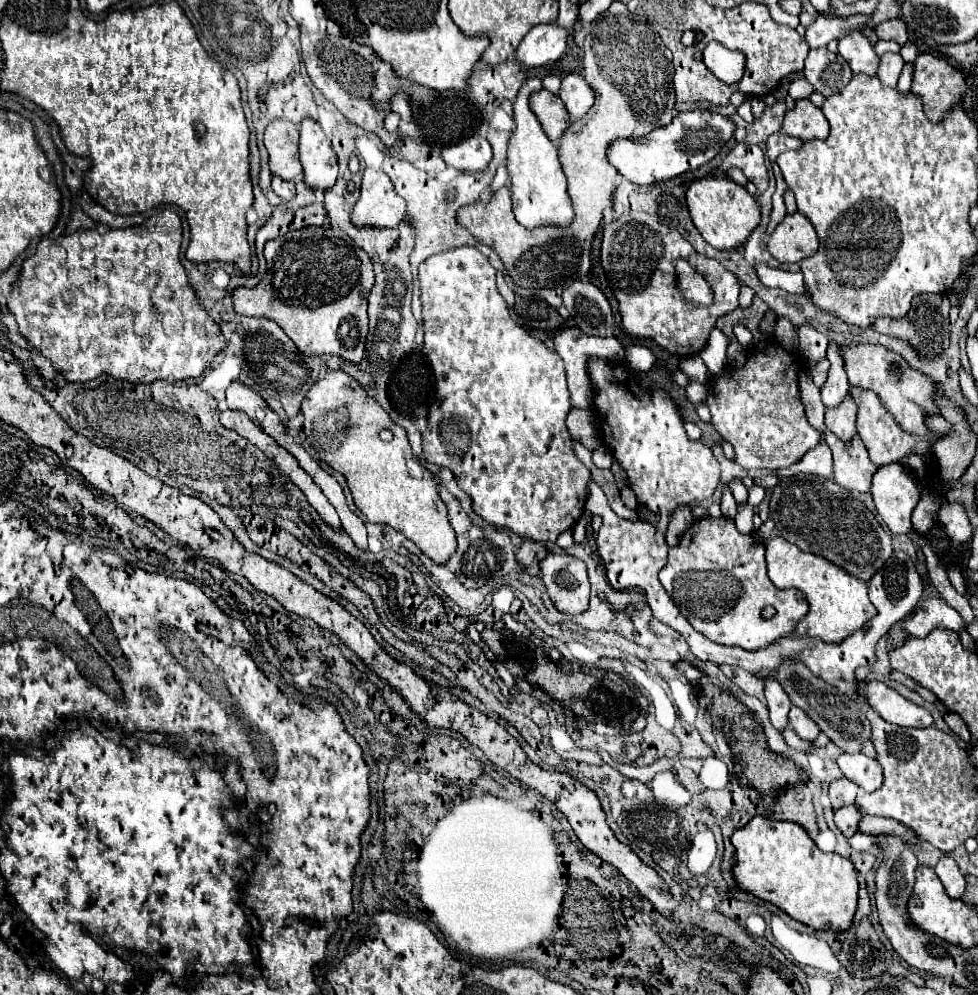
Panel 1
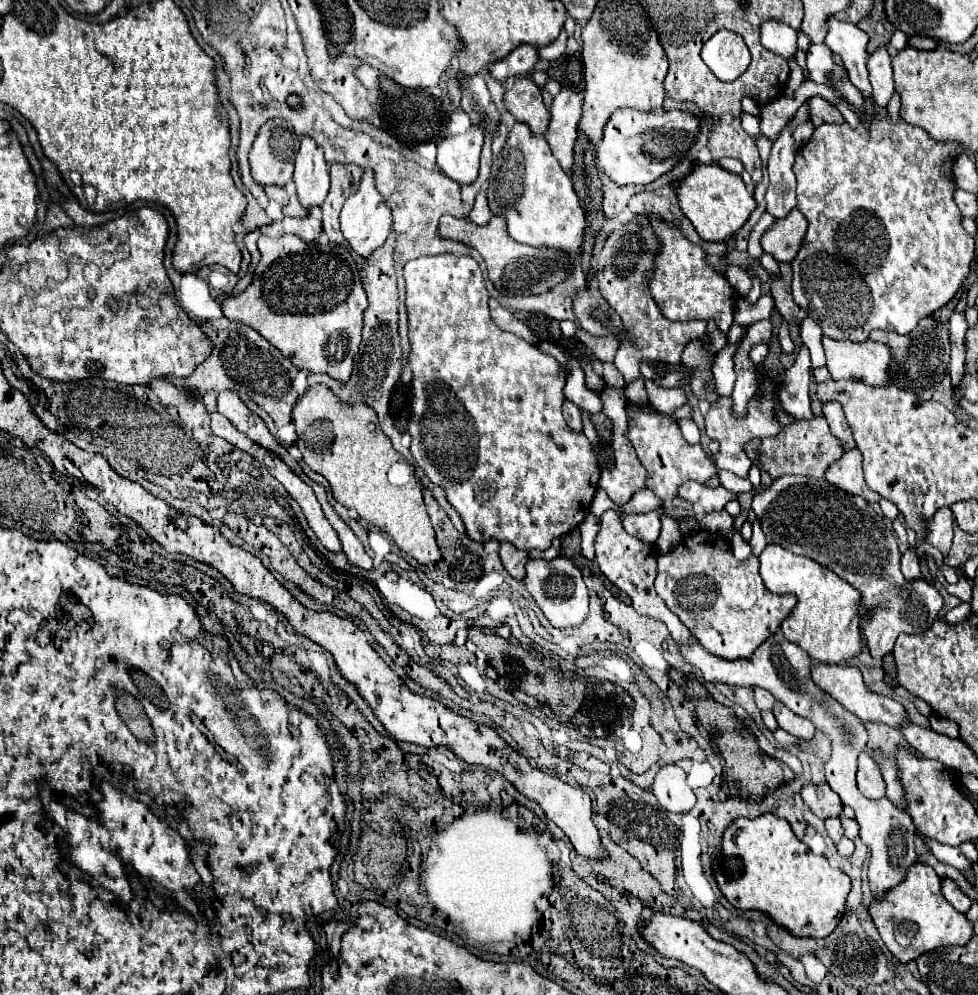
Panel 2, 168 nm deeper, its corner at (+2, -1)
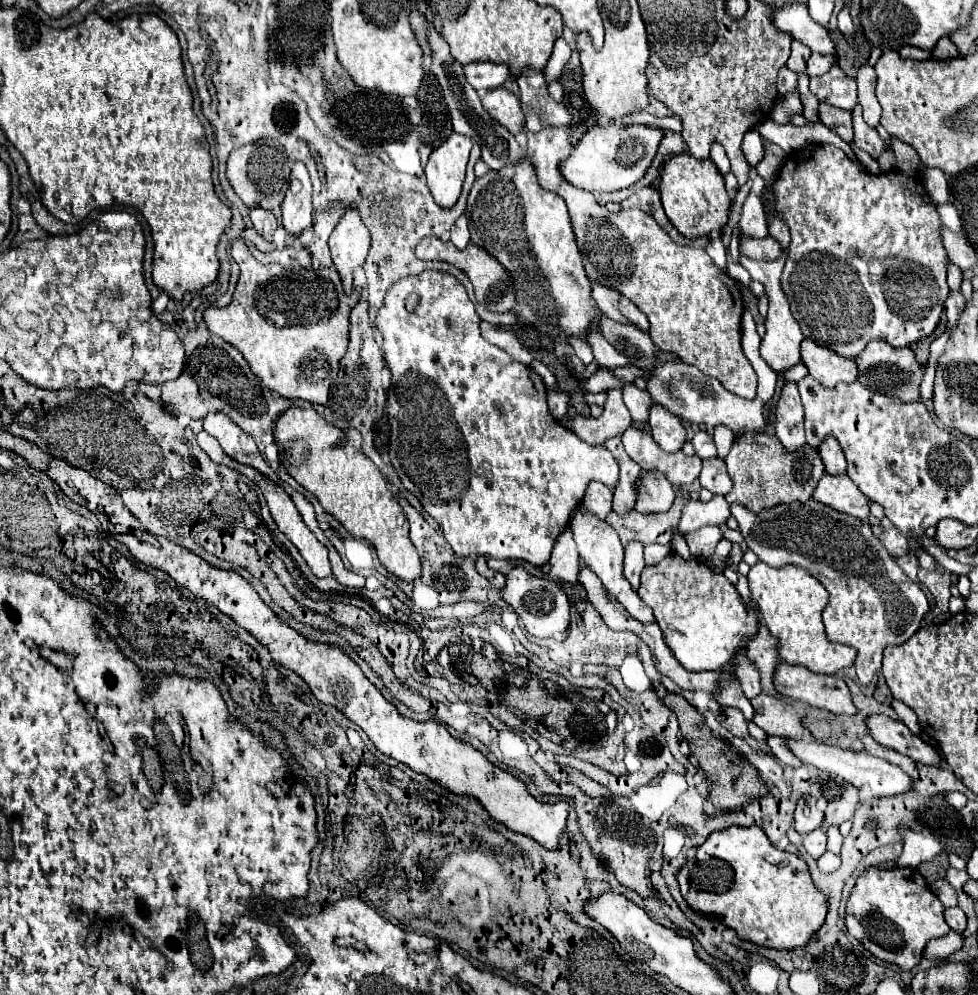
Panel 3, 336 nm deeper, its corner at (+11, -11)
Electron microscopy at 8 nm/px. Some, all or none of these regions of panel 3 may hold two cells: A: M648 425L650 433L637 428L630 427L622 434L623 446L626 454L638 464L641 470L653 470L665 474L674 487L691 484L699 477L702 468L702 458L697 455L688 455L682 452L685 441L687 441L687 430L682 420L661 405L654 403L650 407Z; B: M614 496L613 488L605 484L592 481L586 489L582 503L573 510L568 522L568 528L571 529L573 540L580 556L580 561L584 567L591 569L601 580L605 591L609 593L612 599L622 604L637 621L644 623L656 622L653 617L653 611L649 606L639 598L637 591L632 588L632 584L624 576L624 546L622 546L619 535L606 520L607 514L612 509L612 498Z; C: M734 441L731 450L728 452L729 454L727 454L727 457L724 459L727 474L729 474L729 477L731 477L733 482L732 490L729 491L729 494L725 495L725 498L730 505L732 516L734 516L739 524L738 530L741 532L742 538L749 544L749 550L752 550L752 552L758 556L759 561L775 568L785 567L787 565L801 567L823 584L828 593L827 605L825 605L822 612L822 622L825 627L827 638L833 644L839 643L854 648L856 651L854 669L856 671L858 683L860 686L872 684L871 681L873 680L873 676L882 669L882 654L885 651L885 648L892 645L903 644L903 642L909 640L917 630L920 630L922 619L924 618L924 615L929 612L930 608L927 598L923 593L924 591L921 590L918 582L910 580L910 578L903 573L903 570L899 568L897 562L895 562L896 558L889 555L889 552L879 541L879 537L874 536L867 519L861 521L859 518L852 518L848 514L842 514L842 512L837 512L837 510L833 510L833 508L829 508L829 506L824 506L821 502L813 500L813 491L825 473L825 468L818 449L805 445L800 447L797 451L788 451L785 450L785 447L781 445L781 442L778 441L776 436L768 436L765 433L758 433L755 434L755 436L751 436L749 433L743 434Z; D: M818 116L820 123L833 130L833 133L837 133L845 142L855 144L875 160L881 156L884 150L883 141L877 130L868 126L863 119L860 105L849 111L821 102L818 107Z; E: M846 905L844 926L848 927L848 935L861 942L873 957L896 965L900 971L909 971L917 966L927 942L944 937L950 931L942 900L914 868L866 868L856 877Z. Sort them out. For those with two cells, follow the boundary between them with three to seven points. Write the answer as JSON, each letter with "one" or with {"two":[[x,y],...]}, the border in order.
{"A":{"two":[[650,432],[652,439],[666,452],[681,451]]},"B":{"two":[[582,502],[588,509],[603,519]]},"C":{"two":[[811,497],[804,502],[781,502],[757,513],[736,502],[730,505]]},"D":{"two":[[852,111],[852,127],[852,142]]},"E":"one"}

